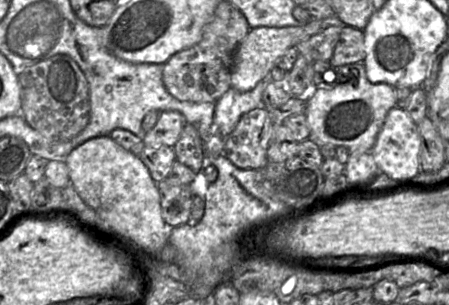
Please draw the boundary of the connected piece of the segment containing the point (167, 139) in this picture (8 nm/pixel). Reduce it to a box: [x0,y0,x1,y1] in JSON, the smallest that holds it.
[143,111,185,147]

